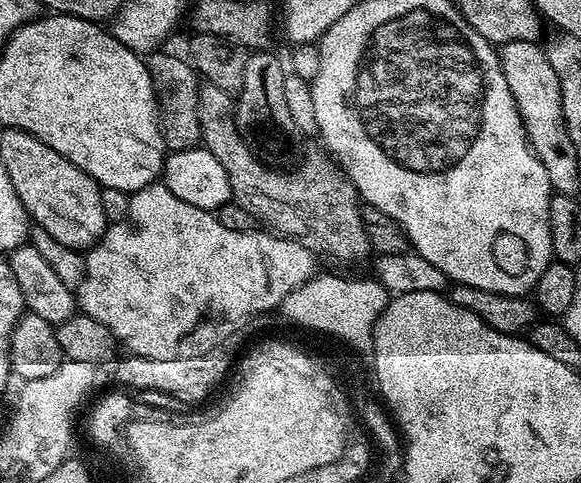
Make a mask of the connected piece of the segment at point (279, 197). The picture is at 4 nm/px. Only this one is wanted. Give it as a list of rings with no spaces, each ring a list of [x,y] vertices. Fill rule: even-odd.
[[[204,84],[199,91],[197,115],[201,123],[201,145],[218,159],[229,175],[229,187],[234,204],[245,207],[255,216],[260,226],[270,232],[287,237],[305,246],[316,258],[332,257],[335,261],[363,261],[372,252],[369,239],[366,237],[365,223],[362,221],[364,206],[361,204],[355,184],[347,178],[342,169],[326,152],[311,153],[292,173],[279,173],[278,168],[264,163],[256,157],[255,152],[243,142],[243,136],[235,125],[235,102],[232,94],[226,93],[216,85]]]

